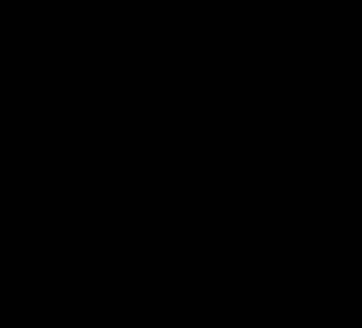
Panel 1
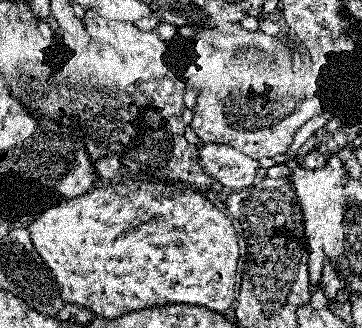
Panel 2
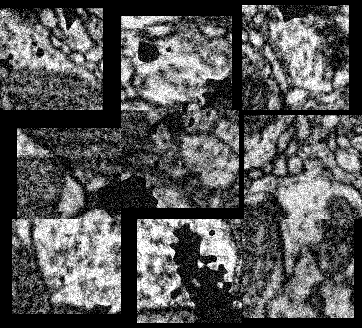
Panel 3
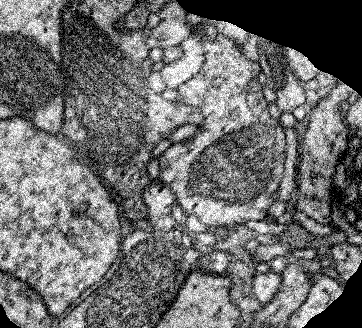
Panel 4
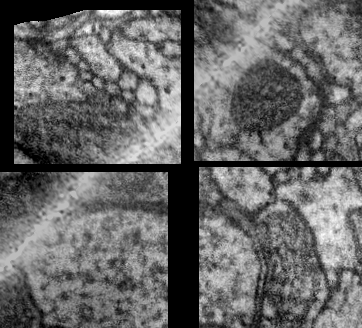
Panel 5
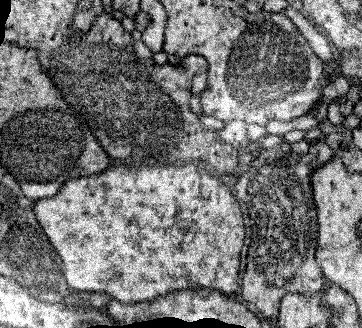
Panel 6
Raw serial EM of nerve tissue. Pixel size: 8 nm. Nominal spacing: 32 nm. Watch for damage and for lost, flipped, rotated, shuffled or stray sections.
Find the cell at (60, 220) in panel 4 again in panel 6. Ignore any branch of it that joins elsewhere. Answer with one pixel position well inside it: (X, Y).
(137, 232)

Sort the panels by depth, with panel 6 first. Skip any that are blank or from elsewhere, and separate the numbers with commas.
6, 4, 2, 3, 5

